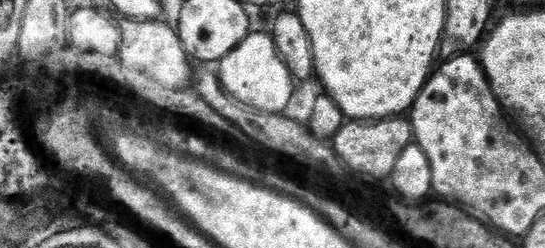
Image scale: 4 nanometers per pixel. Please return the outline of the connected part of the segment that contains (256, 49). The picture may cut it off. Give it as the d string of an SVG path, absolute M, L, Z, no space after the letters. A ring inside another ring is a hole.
M249 33L248 38L242 40L242 44L234 48L234 52L230 52L230 56L218 63L218 75L226 93L251 110L283 114L292 102L294 80L274 44L271 33Z

